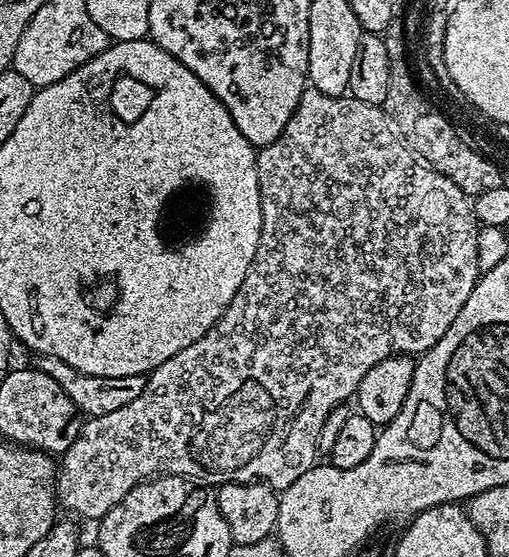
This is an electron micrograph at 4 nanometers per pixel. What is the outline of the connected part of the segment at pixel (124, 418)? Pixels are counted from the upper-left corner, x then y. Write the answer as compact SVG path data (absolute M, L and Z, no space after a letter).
M311 86L304 89L302 98L286 122L286 130L274 138L256 154L258 186L262 198L262 228L258 238L258 250L254 250L254 262L238 286L238 294L226 306L222 318L198 342L190 342L186 350L178 350L174 358L162 362L154 371L147 373L144 389L134 402L122 406L105 416L94 416L83 421L78 438L62 453L56 470L56 502L61 509L73 512L84 520L98 522L134 486L143 484L157 476L185 476L204 486L221 484L269 484L271 488L283 490L294 486L306 470L318 463L318 434L322 426L338 405L351 401L356 395L362 378L374 370L378 362L396 354L423 354L435 346L438 338L450 330L450 322L458 318L458 310L466 306L466 298L474 290L482 275L478 262L478 223L476 209L470 197L458 186L436 172L415 155L404 143L392 120L383 107L370 102L358 102L351 94L331 96L322 94Z

